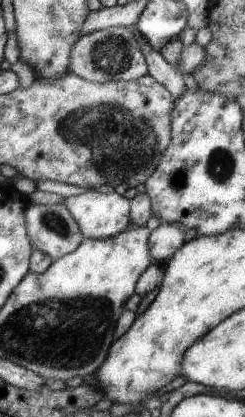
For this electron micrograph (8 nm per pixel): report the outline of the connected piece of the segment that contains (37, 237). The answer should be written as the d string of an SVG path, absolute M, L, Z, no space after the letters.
M28 203L24 217L34 251L49 255L53 260L72 253L85 239L64 204Z

